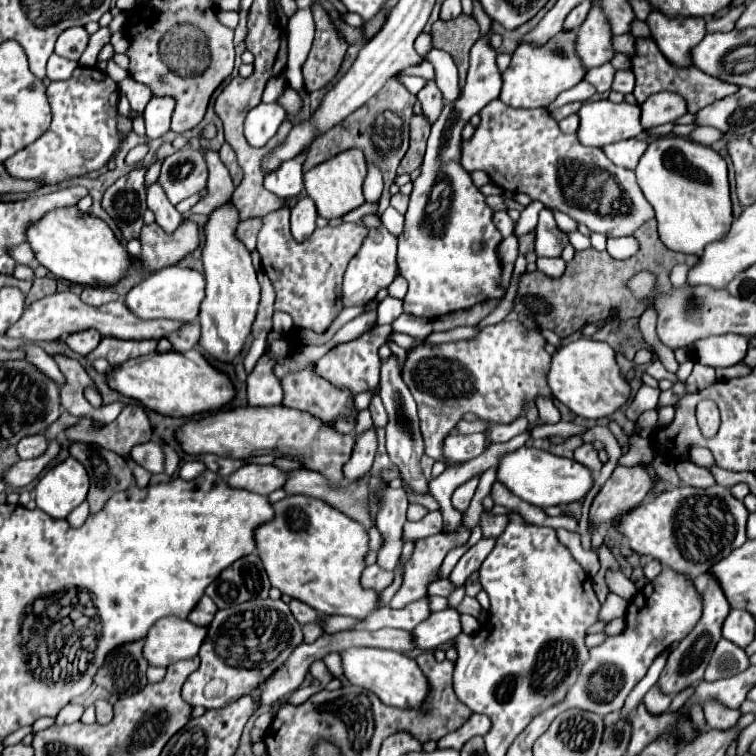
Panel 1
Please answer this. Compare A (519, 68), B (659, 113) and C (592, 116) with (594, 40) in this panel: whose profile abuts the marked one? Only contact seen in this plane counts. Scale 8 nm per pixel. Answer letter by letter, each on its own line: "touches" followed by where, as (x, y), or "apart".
A: touches (576, 53)
B: apart
C: apart

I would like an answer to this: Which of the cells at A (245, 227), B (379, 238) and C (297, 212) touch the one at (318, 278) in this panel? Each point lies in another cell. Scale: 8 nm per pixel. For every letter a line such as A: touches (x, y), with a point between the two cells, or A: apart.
A: touches (258, 232)
B: touches (347, 266)
C: touches (290, 228)

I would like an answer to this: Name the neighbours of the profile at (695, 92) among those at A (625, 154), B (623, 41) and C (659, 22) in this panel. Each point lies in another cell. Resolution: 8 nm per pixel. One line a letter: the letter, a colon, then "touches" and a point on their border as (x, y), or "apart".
A: apart
B: touches (633, 47)
C: touches (666, 56)

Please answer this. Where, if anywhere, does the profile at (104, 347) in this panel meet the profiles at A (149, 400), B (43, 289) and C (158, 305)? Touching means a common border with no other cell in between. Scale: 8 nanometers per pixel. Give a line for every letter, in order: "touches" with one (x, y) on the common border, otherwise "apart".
A: touches (133, 358)
B: apart
C: apart

